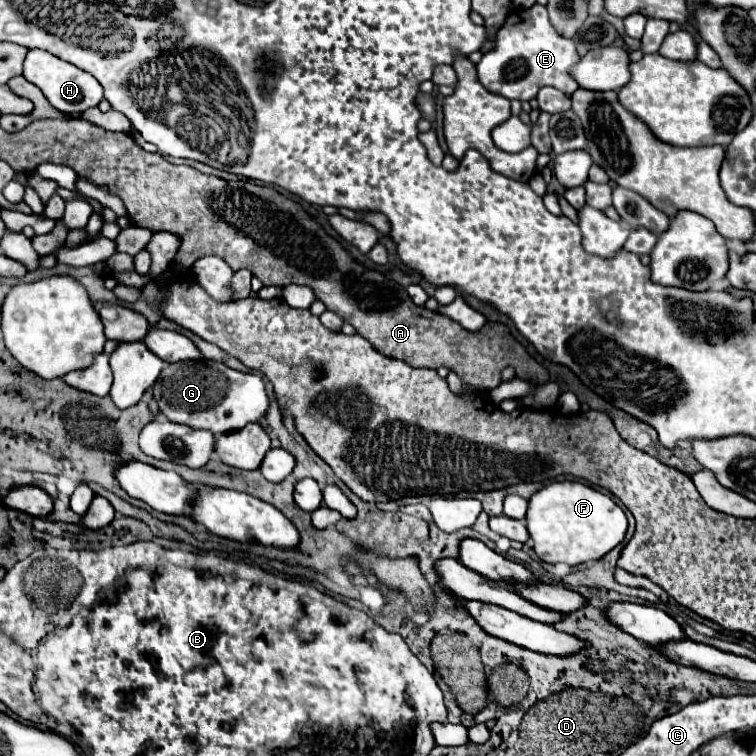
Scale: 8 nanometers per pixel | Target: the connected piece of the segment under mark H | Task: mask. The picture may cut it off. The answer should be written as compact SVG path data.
M38 49L28 51L22 75L44 93L44 97L50 101L50 105L54 105L54 109L62 113L82 113L90 107L96 107L104 97L102 85L90 73L58 59L56 55L50 55L48 51L38 51Z

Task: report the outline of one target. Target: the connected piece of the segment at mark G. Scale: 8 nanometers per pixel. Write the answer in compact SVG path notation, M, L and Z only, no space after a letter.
M180 361L166 363L152 387L158 409L172 423L192 429L208 429L214 435L232 433L248 423L260 423L268 413L268 393L264 381L256 373L240 373L218 361Z

